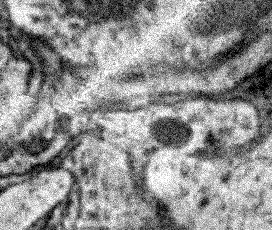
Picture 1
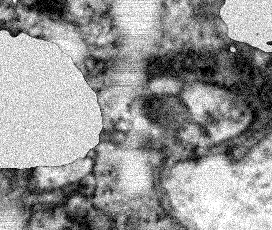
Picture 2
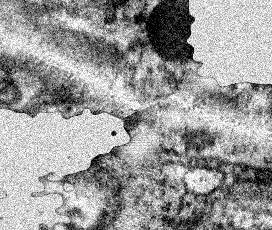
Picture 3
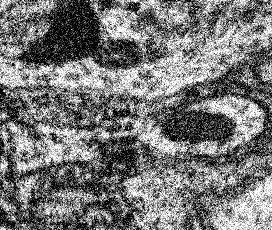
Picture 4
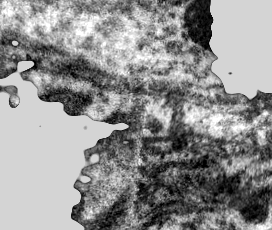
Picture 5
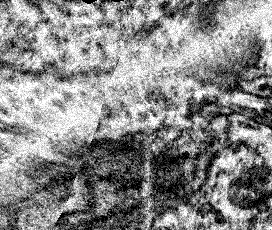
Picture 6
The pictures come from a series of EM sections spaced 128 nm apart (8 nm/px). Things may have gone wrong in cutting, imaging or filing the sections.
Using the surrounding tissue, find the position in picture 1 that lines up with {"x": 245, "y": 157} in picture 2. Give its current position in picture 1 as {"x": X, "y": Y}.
{"x": 261, "y": 158}

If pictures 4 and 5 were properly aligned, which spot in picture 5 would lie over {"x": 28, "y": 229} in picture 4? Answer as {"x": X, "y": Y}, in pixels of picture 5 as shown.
{"x": 253, "y": 212}

